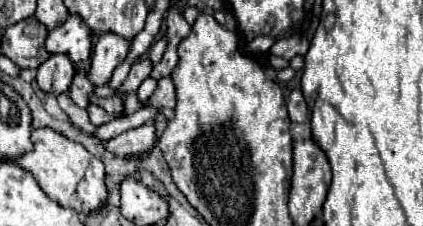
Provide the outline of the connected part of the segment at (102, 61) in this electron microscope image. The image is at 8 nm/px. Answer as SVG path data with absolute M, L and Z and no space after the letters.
M105 33L99 37L97 45L93 47L91 55L91 67L87 71L87 77L93 85L105 85L109 83L113 71L117 65L123 63L123 59L129 53L129 41L115 35L115 33Z

